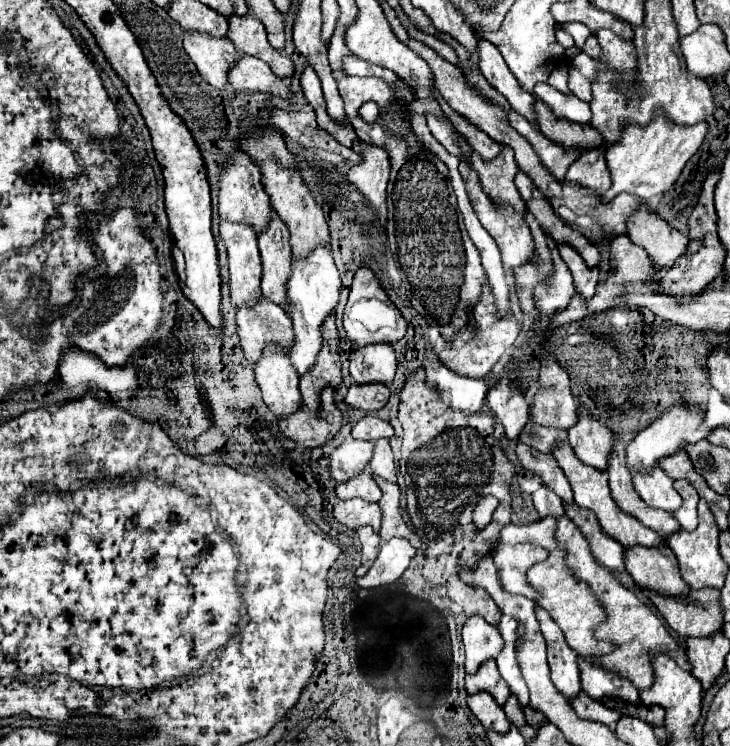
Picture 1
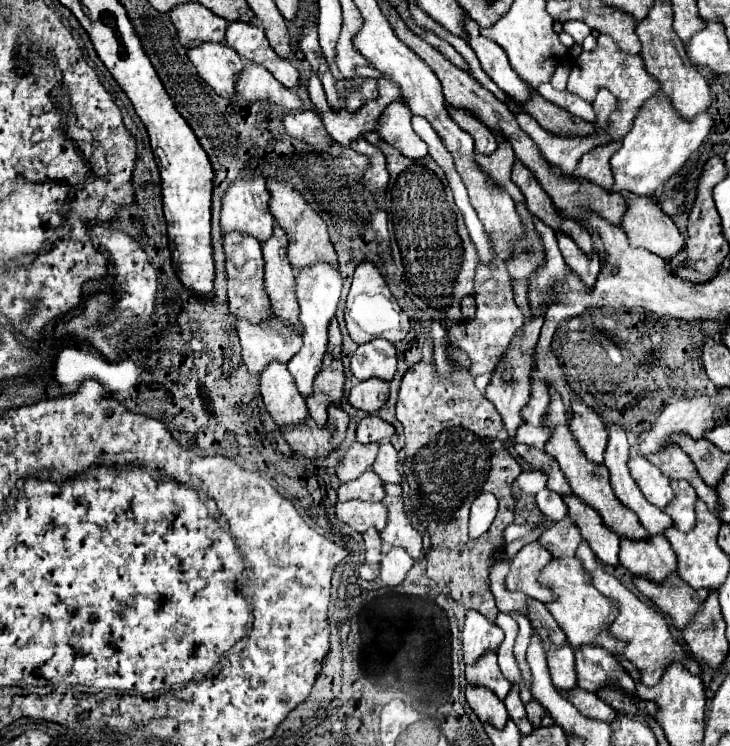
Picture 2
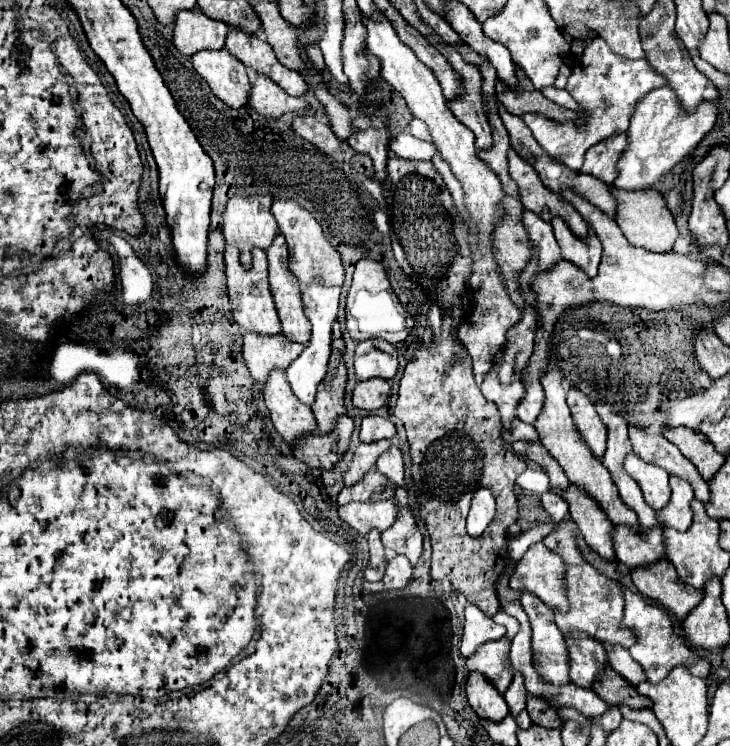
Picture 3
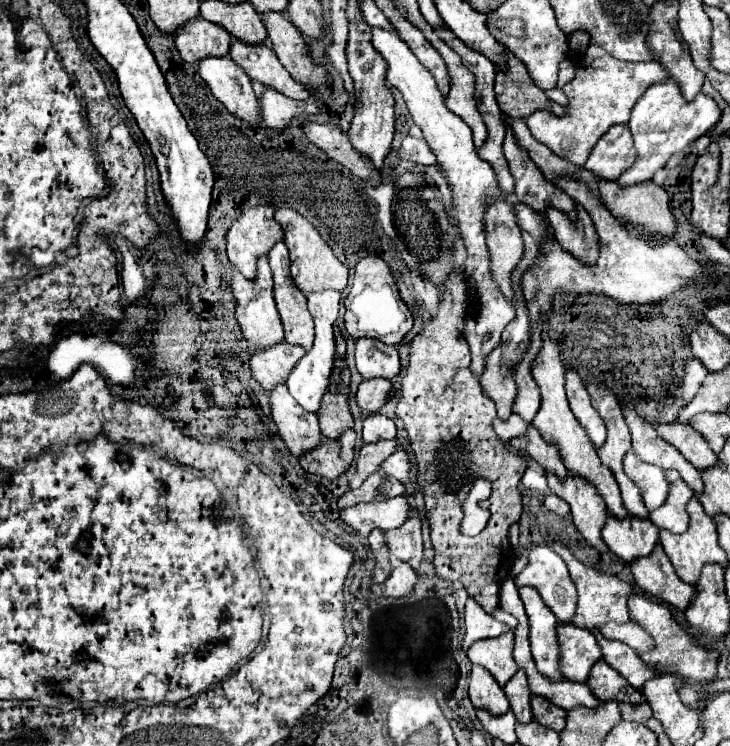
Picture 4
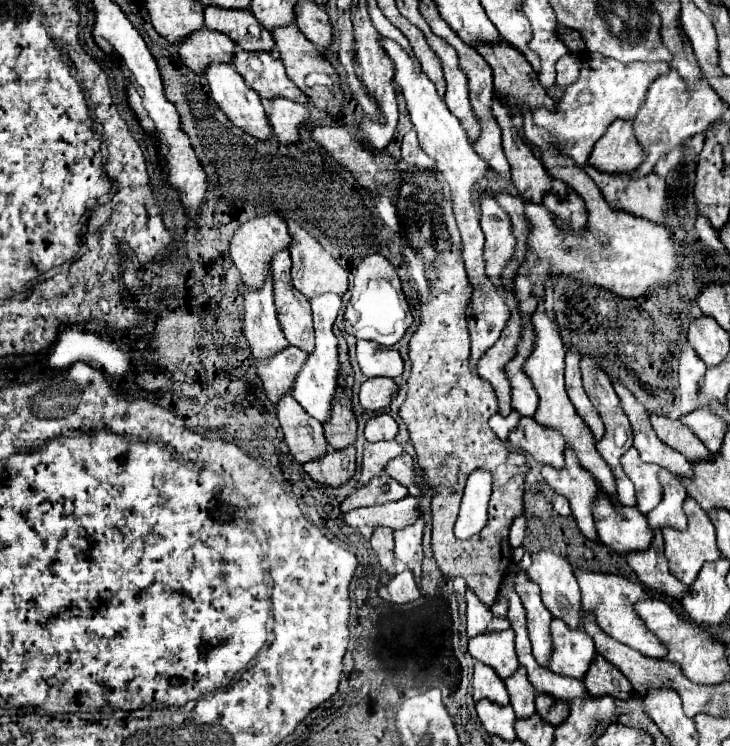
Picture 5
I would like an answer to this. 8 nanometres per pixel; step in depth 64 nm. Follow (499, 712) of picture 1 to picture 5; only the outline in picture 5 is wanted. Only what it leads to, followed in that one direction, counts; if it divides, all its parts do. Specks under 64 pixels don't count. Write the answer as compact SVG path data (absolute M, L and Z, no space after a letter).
M476 662L474 664L474 678L472 678L472 688L474 688L474 700L488 698L496 704L510 704L508 700L508 690L504 686L504 680L492 672L490 666Z

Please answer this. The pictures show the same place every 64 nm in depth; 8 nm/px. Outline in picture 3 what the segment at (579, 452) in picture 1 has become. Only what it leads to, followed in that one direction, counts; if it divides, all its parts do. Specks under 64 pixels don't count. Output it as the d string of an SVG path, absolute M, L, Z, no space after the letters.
M570 386L568 406L570 406L572 418L576 422L578 432L582 434L584 442L590 446L590 450L594 452L596 458L602 458L604 448L606 448L606 426L602 424L594 404L590 402L590 398L584 392Z

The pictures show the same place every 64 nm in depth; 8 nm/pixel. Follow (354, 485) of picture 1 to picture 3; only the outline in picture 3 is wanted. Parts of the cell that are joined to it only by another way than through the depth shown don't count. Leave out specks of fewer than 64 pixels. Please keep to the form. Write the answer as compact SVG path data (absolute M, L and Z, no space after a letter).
M372 470L368 476L364 476L364 480L356 486L346 486L340 496L338 496L338 504L348 504L348 502L374 502L374 500L388 500L394 496L394 482L390 482L384 474L380 474L378 470Z

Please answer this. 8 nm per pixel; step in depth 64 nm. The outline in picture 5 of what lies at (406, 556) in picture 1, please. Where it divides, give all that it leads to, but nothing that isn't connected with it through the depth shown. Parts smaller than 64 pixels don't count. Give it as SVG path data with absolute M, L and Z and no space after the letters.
M404 570L404 572L396 574L388 584L383 585L379 589L379 595L392 604L408 604L408 602L414 602L420 598L420 590L416 586L412 572Z

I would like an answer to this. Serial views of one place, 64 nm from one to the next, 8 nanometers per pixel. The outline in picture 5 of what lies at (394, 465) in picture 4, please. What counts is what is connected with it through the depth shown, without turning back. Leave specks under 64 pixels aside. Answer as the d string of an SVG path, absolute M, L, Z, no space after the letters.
M402 454L392 464L388 464L386 474L390 474L394 480L404 484L412 496L422 496L422 490L416 484L416 466L410 454Z

